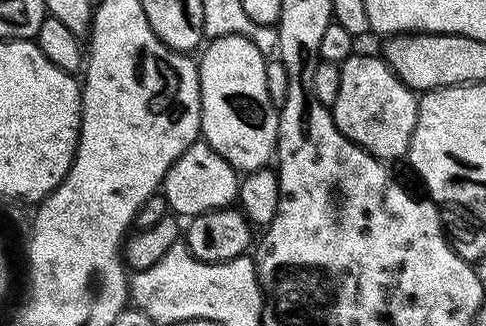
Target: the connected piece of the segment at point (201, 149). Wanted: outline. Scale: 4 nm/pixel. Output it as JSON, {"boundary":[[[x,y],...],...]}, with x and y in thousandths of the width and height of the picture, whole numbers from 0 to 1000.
{"boundary":[[[407,429],[391,442],[391,454],[383,454],[383,466],[374,466],[342,528],[333,598],[346,620],[348,647],[379,675],[434,644],[457,644],[488,617],[490,528],[471,497],[457,491],[428,436]]]}

